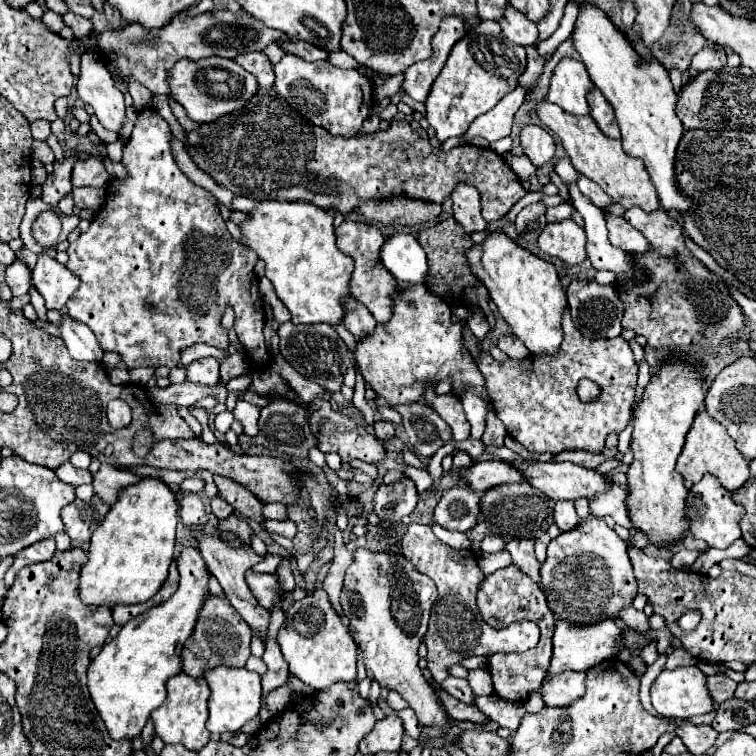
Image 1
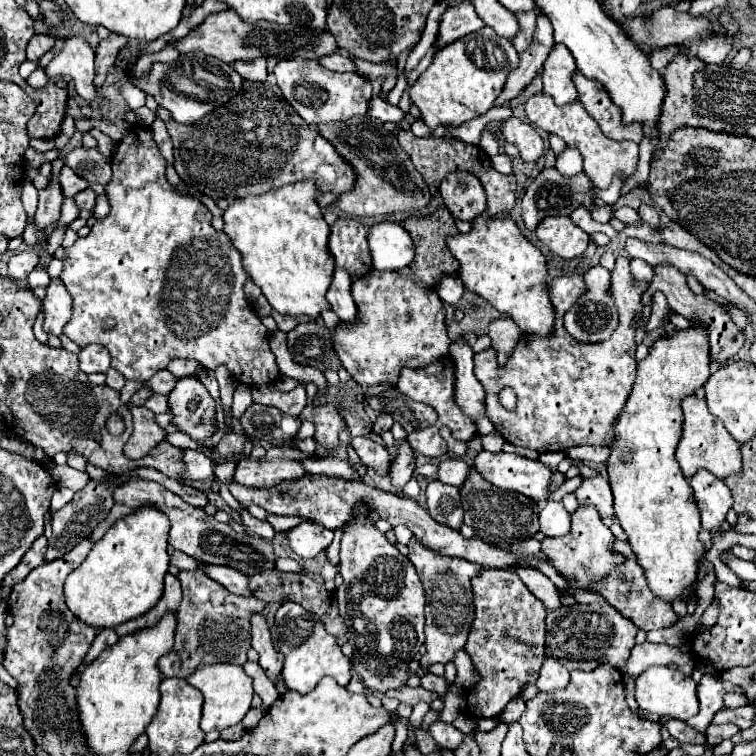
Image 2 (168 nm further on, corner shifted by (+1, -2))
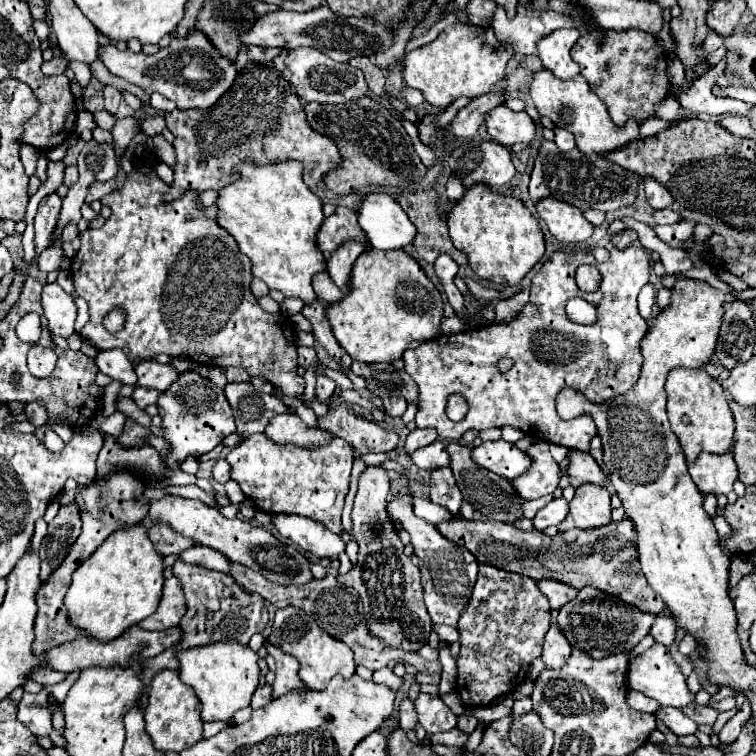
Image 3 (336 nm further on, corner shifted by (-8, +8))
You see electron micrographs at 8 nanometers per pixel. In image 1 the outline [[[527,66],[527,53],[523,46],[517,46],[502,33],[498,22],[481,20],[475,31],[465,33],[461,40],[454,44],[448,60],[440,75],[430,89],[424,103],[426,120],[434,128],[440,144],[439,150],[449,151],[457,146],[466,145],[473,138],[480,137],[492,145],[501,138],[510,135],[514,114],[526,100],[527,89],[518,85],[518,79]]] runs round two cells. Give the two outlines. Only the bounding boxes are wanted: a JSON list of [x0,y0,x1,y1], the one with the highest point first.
[[424,20,526,141],[439,86,527,151]]

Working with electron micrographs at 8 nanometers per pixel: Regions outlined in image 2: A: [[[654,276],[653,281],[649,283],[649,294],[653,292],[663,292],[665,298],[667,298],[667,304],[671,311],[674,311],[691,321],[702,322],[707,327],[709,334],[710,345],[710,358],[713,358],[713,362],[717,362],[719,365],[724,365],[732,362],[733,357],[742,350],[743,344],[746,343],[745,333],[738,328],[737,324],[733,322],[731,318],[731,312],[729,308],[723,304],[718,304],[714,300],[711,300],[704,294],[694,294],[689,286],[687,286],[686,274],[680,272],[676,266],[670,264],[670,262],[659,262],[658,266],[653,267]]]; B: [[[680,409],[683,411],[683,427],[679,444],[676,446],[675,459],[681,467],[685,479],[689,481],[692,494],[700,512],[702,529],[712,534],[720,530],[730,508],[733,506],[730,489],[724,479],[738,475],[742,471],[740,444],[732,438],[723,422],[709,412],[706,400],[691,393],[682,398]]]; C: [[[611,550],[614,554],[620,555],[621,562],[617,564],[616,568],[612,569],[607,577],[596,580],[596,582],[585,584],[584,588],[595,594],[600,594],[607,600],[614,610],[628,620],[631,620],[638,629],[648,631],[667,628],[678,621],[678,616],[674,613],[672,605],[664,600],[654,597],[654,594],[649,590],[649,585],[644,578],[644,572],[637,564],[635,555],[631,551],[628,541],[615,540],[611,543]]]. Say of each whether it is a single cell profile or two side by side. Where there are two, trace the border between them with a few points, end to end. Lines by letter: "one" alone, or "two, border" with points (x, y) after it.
A: one
B: two, border (723, 479), (708, 469), (701, 467), (689, 480)
C: one

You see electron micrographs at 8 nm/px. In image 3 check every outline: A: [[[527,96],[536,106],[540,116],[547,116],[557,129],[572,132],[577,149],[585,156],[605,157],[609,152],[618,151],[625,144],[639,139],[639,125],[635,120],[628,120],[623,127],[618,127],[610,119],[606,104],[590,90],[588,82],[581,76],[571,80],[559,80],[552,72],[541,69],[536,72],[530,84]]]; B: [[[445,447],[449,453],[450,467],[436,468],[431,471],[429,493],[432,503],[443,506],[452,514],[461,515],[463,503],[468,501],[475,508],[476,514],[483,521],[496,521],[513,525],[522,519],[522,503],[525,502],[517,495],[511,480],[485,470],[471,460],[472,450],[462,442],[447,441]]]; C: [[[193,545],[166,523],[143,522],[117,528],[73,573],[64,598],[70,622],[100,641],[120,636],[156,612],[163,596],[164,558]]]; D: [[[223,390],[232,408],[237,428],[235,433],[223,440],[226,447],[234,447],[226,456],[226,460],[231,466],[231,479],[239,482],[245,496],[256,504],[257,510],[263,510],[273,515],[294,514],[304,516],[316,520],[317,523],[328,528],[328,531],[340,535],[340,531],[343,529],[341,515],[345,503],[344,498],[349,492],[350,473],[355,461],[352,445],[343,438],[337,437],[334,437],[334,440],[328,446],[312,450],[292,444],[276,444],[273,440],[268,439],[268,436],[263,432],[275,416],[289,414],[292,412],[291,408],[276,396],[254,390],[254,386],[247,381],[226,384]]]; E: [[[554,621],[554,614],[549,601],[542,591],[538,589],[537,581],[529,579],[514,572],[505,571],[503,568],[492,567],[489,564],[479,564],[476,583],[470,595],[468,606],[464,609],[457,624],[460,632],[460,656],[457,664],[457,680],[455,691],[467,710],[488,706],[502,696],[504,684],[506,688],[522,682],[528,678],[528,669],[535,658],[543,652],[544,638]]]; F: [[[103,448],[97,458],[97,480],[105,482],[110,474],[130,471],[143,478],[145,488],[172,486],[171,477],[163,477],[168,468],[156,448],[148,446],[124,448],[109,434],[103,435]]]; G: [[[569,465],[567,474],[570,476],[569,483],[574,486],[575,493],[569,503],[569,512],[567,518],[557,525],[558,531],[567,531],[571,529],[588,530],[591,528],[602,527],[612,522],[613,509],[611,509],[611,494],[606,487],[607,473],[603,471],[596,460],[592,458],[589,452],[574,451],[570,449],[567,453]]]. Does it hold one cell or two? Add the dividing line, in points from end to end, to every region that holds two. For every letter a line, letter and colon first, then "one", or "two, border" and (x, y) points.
A: one
B: two, border (450, 466), (453, 478), (464, 501)
C: two, border (148, 524), (147, 536), (154, 548), (164, 557)
D: two, border (262, 433), (251, 433), (243, 437), (234, 447)
E: one
F: one
G: two, border (603, 487), (593, 483), (582, 483), (574, 488)

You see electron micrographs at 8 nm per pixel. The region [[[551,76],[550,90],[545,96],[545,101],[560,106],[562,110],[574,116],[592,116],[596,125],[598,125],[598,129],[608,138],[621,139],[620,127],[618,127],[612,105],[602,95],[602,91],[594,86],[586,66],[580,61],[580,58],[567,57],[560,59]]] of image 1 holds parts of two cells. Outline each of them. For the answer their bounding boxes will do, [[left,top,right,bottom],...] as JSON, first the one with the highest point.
[[545,58,595,116],[587,87,621,139]]

